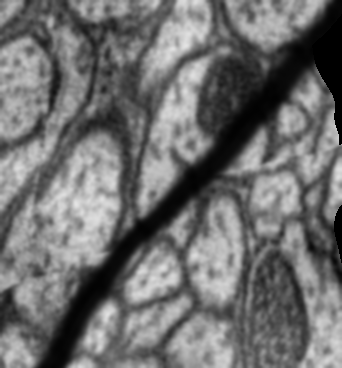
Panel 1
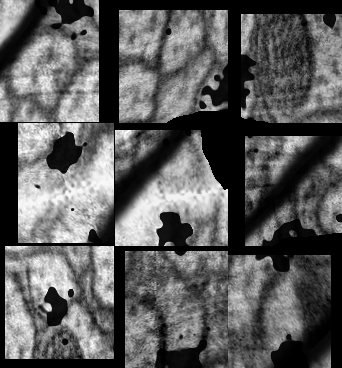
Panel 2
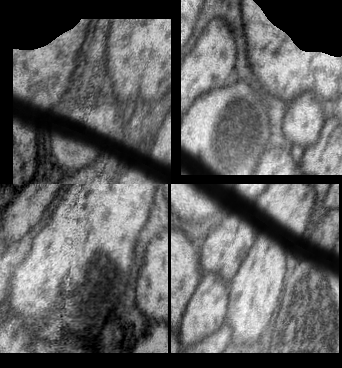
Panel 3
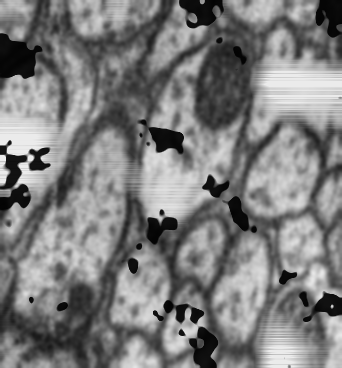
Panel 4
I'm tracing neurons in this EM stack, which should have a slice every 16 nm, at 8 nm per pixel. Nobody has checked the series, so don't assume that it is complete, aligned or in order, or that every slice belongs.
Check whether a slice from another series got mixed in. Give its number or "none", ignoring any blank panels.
none

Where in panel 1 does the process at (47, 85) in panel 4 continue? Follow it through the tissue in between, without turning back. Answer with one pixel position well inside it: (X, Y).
(20, 78)

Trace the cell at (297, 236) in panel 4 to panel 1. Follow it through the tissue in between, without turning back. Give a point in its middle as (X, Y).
(276, 196)

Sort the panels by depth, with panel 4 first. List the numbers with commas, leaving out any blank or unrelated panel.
4, 1, 3, 2

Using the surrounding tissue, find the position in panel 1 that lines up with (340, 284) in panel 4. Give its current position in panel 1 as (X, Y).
(318, 247)

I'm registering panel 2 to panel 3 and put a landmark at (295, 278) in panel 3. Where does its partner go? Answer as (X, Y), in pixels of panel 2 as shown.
(47, 338)

